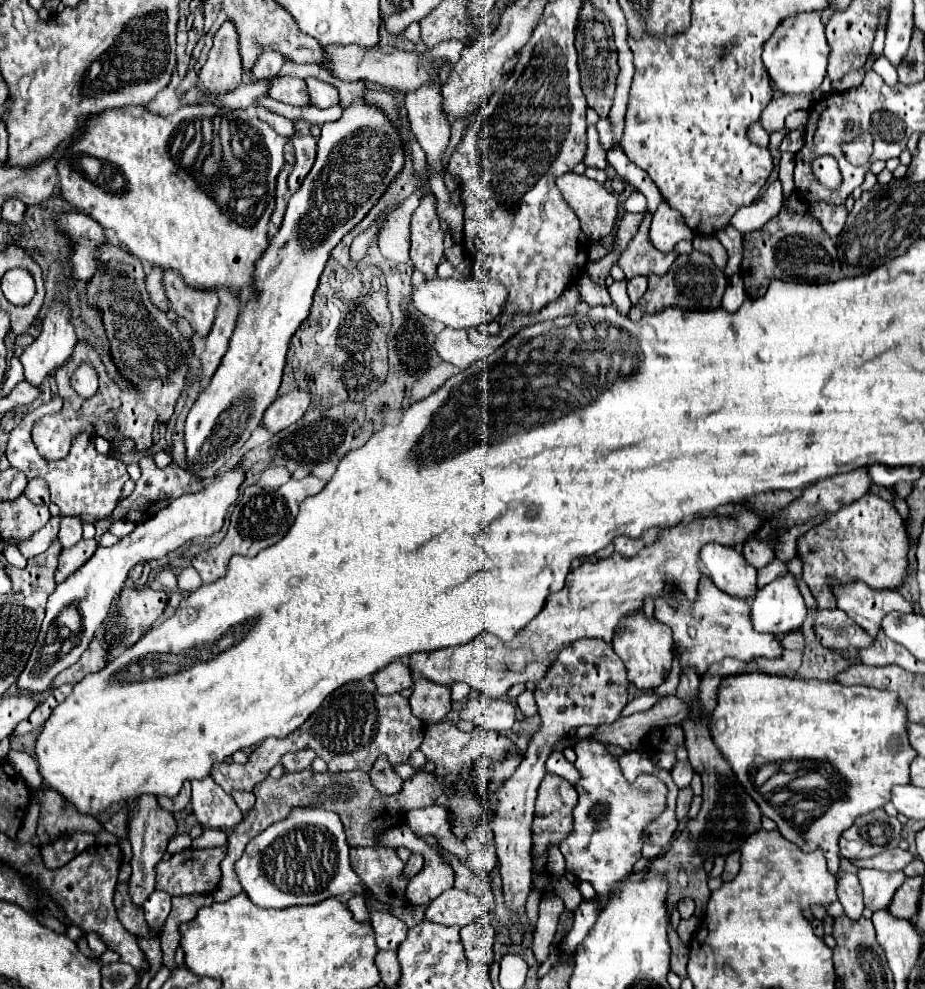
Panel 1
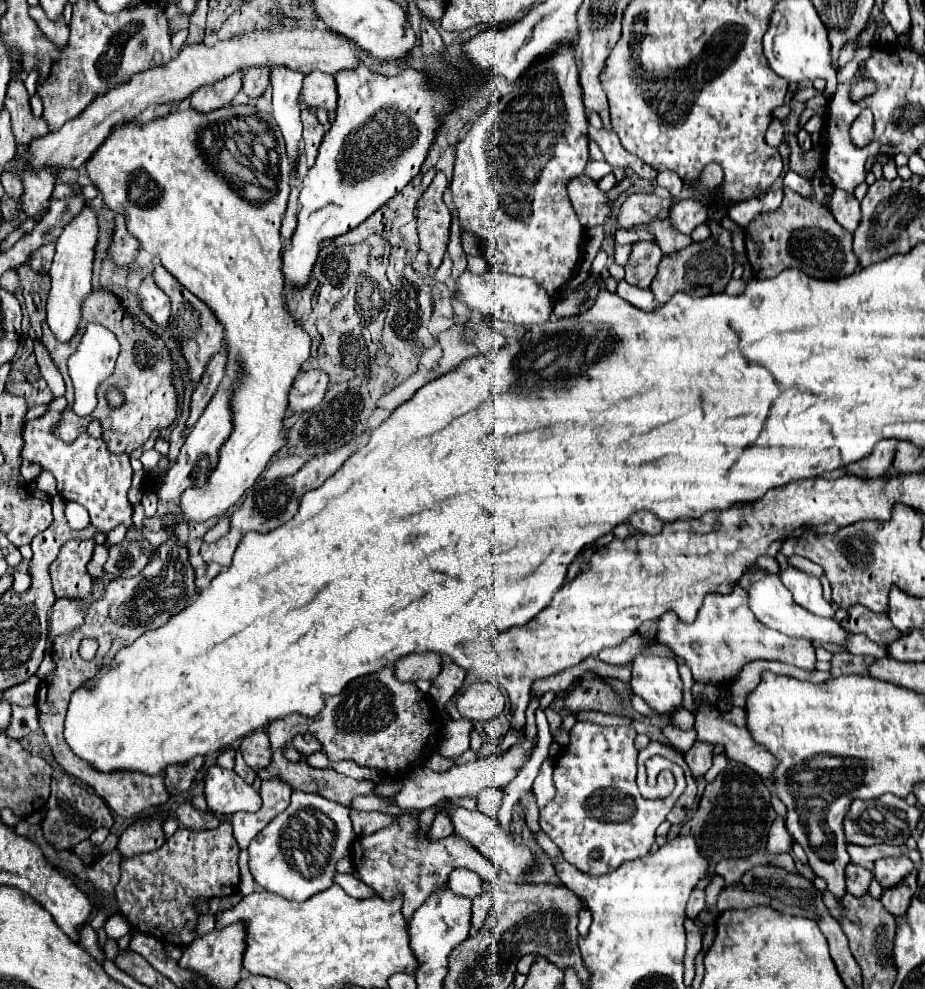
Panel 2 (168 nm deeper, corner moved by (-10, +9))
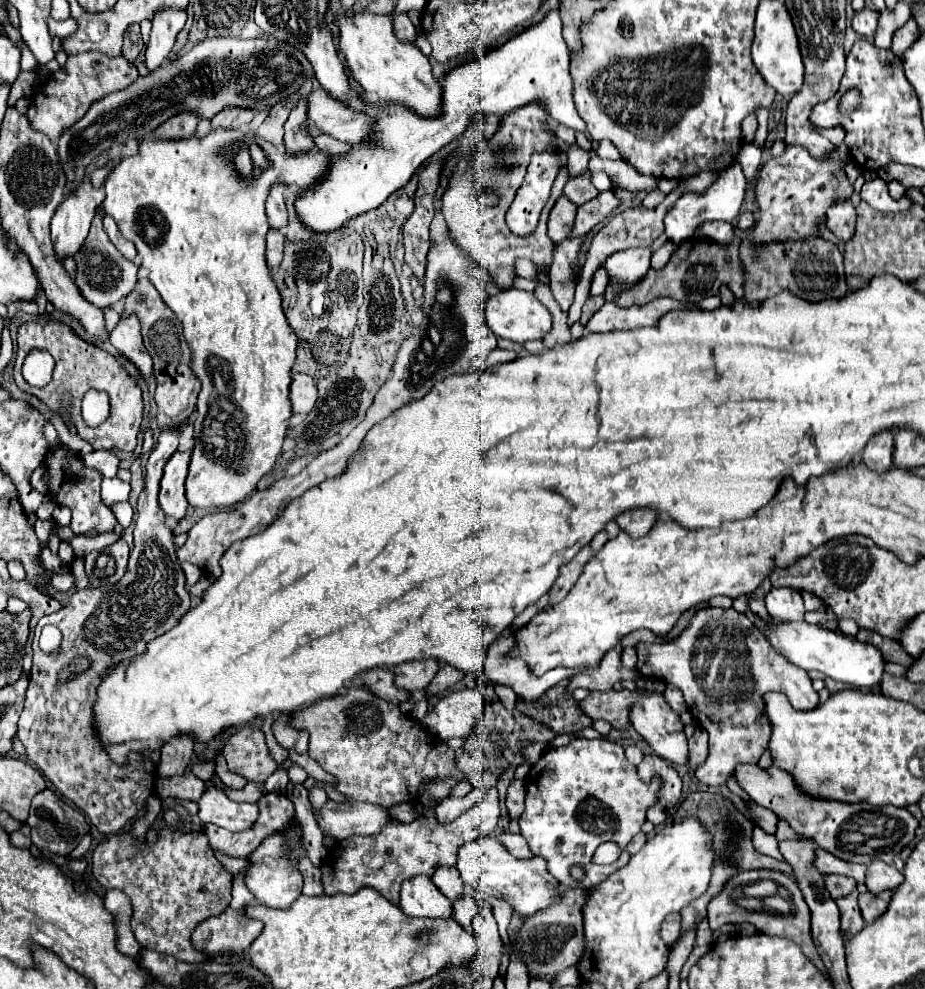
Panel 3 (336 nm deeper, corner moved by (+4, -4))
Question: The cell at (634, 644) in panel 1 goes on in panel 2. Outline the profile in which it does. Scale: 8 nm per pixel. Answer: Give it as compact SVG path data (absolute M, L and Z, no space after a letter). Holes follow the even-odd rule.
M649 649L631 663L633 693L643 697L657 713L673 713L683 701L683 681L677 661L669 655L653 655Z

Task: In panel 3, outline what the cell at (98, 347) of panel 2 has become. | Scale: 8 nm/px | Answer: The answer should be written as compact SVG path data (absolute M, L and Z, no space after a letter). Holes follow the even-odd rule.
M59 444L55 448L51 448L47 452L47 458L45 458L45 468L47 472L51 474L51 494L55 496L57 504L65 504L71 508L73 512L73 518L71 518L71 524L69 528L75 532L75 534L83 534L83 532L89 532L89 530L97 530L97 532L109 532L115 528L117 520L113 516L113 512L103 504L101 500L101 474L87 468L83 464L83 460L71 452L67 446Z

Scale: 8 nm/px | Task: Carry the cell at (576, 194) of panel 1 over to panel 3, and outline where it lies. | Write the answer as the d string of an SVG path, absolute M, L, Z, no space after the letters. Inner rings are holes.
M561 196L555 202L555 206L549 214L549 222L547 222L547 234L555 244L569 236L575 214L577 214L577 206L573 206L573 202L567 196Z

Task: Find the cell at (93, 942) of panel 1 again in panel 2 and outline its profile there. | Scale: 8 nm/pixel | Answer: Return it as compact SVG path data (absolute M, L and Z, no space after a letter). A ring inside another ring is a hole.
M113 913L105 925L103 925L105 933L107 933L107 939L113 939L113 941L119 941L123 935L127 935L131 931L131 925L121 917L121 913Z

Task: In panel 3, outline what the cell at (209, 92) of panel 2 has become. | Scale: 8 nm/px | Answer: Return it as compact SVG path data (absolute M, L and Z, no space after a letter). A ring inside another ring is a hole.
M191 112L173 116L153 132L153 138L189 138L189 136L193 136L197 122L199 122L199 118Z

